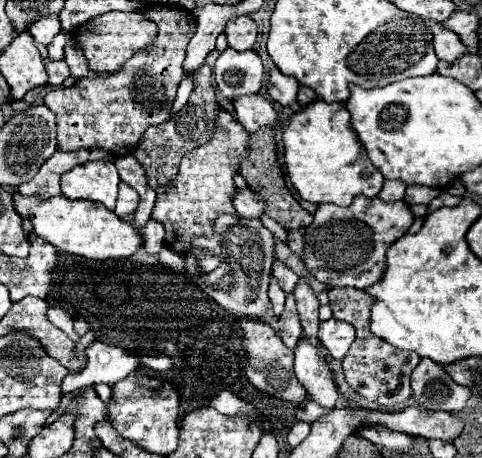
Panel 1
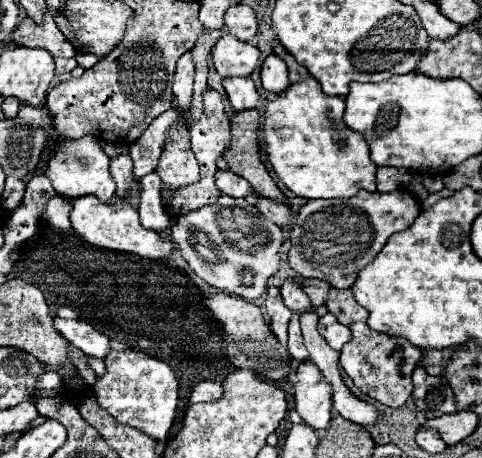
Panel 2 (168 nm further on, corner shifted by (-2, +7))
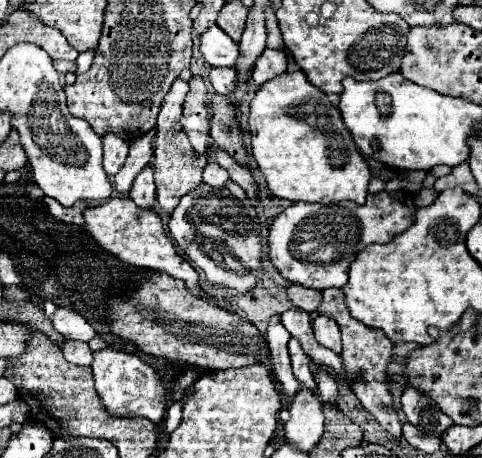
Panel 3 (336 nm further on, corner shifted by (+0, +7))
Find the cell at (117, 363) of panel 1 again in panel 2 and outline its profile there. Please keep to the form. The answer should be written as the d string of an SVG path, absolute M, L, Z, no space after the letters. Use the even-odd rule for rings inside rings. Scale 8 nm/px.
M54 318L54 328L84 354L104 360L110 352L110 340L102 332L98 332L92 324L84 320L62 320Z

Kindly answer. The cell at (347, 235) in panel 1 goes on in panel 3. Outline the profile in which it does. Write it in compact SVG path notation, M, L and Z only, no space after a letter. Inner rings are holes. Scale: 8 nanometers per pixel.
M406 190L368 194L366 204L308 204L296 202L286 208L272 224L268 236L268 254L280 274L296 284L324 290L342 288L348 282L350 264L368 244L388 244L394 236L408 230L414 222L414 198Z

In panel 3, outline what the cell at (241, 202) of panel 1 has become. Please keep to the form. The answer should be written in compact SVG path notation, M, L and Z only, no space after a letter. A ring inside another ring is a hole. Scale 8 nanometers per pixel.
M210 162L204 168L204 182L212 188L226 188L226 184L230 182L230 176L222 166L218 166L216 162Z

